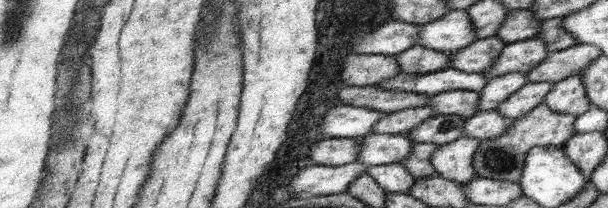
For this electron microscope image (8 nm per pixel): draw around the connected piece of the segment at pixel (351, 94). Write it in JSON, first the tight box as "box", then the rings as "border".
{"box":[337,86,431,112],"border":[[[345,86],[337,93],[343,104],[365,107],[380,112],[395,112],[411,107],[423,107],[431,99],[425,93],[395,91],[377,86]]]}

